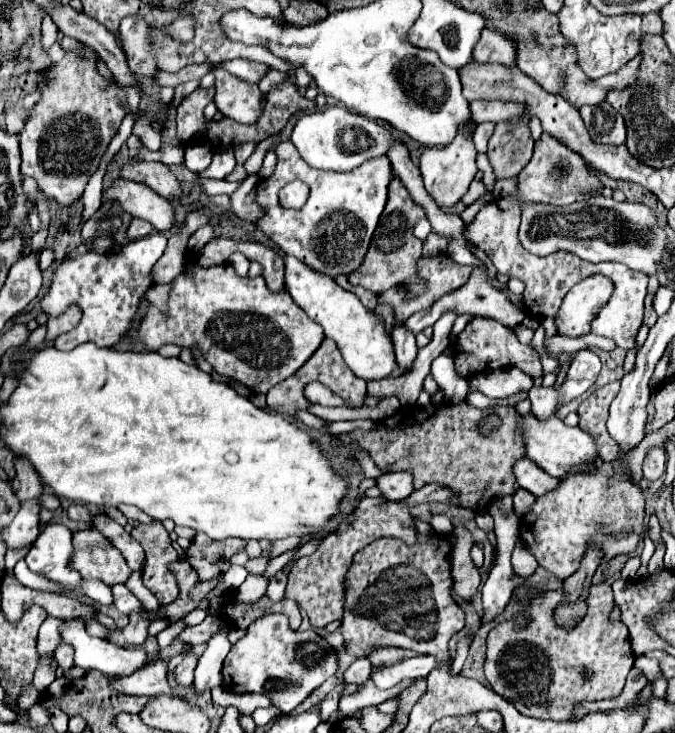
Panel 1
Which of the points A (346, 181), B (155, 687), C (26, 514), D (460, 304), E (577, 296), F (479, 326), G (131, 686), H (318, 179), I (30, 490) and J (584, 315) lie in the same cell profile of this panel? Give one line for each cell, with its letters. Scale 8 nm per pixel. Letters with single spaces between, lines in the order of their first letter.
A H
B G
C
D
E J
F
I

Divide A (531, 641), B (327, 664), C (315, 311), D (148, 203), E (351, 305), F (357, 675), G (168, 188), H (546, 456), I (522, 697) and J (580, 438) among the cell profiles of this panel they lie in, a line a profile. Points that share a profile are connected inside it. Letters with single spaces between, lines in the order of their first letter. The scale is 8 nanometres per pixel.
A I
B
C E
D
F
G
H J

